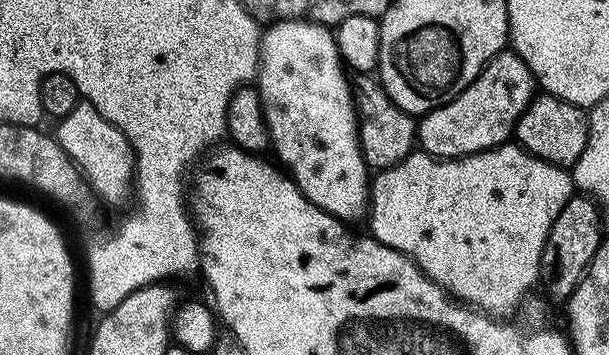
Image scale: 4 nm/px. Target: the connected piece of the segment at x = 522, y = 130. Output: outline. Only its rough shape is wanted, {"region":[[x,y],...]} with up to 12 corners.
{"region":[[538,93],[521,113],[515,142],[572,168],[589,143],[589,115]]}

